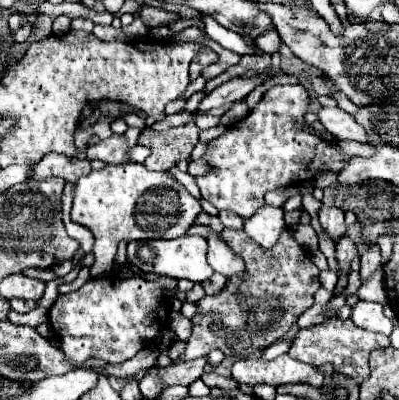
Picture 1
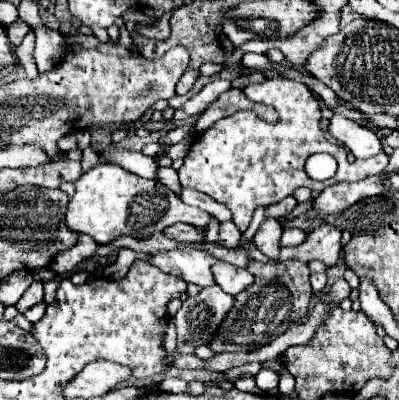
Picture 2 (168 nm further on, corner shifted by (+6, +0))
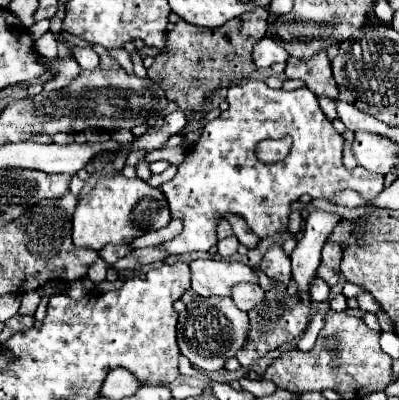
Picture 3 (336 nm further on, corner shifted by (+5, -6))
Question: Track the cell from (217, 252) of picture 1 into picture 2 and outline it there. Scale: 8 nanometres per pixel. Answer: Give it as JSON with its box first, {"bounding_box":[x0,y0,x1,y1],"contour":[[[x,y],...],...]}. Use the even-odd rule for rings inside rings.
{"bounding_box":[212,262,254,296],"contour":[[[218,262],[212,268],[212,272],[214,272],[214,278],[216,278],[216,284],[232,296],[244,292],[254,282],[254,276],[248,270],[236,268],[228,262]]]}

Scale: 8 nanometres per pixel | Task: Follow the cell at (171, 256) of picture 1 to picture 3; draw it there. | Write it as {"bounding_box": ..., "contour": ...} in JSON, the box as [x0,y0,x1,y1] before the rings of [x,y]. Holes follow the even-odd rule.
{"bounding_box":[191,260,257,296],"contour":[[[191,260],[191,290],[199,296],[229,296],[231,284],[257,282],[251,266],[225,260]]]}

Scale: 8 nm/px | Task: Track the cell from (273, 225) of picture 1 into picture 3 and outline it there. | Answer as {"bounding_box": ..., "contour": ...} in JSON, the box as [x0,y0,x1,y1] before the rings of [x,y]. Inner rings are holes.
{"bounding_box":[259,244,291,284],"contour":[[[273,244],[265,256],[261,258],[259,268],[273,280],[281,280],[283,284],[289,282],[291,278],[291,260],[289,256],[283,252],[283,248],[279,244]]]}

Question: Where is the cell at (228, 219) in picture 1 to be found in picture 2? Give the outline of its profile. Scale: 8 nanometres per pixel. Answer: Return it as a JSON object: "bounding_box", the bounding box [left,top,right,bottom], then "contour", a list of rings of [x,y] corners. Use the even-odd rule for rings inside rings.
{"bounding_box":[218,222,240,248],"contour":[[[222,222],[220,224],[220,238],[218,238],[218,244],[226,246],[226,248],[236,248],[240,244],[240,230],[236,228],[234,222]]]}

